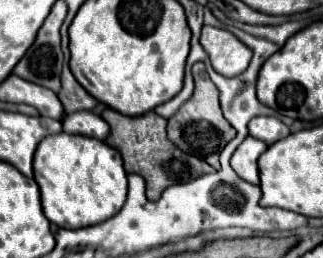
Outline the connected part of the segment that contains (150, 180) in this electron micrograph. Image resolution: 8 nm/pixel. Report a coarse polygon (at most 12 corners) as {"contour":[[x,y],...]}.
{"contour":[[105,108],[105,142],[127,172],[147,182],[147,200],[173,184],[215,172],[167,138],[155,112]]}

